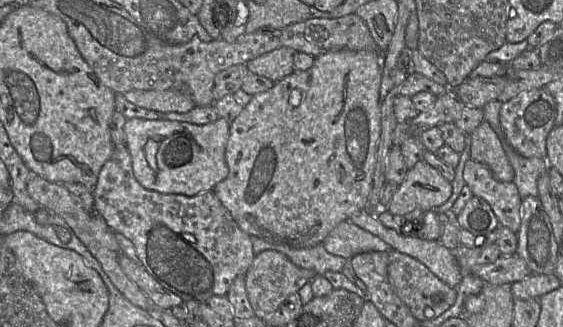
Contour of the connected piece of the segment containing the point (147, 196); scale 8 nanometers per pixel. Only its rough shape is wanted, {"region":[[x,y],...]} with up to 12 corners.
{"region":[[114,146],[96,214],[183,302],[226,296],[256,256],[213,191],[140,185]]}

